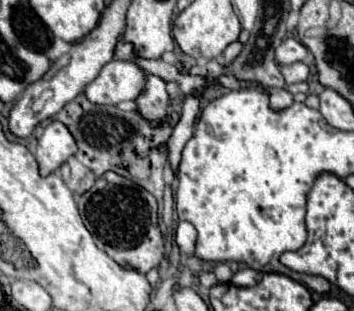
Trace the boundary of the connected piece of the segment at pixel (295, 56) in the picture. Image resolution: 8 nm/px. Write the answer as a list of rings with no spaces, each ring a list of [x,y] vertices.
[[[286,38],[278,48],[276,48],[276,62],[280,66],[288,66],[288,64],[296,64],[296,62],[304,62],[308,50],[302,42],[294,40],[294,38]]]

